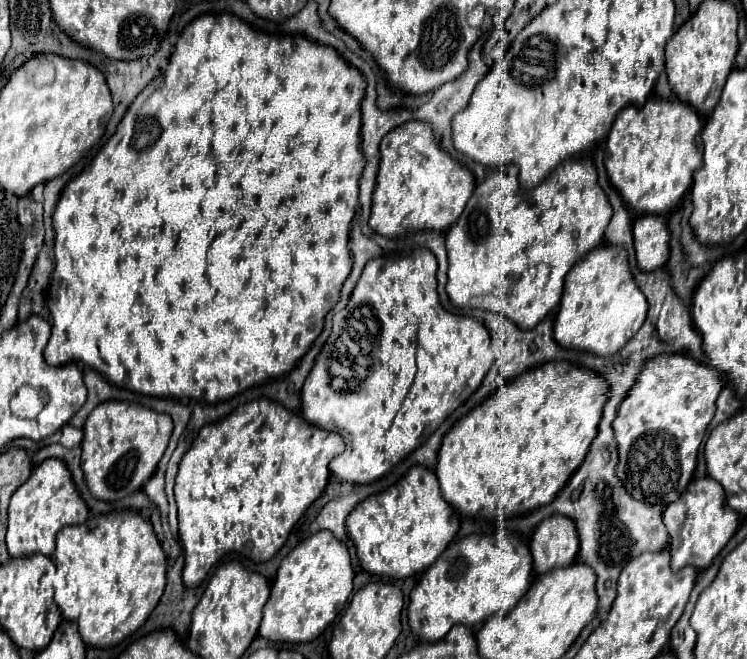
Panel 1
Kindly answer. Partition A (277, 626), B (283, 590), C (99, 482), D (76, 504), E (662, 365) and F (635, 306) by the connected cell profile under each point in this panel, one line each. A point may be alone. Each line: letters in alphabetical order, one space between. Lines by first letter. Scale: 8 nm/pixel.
A B
C
D
E
F

